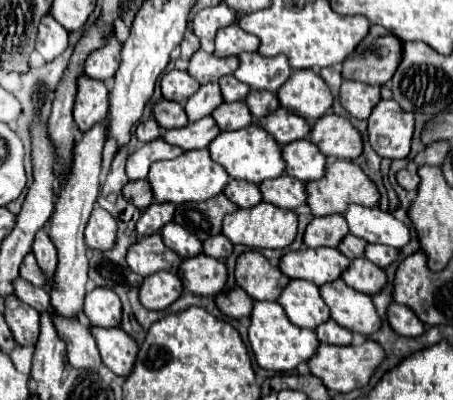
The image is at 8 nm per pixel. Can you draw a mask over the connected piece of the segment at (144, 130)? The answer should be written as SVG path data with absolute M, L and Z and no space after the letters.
M148 118L146 122L142 122L138 128L136 128L136 138L140 142L152 142L160 136L160 126L154 118Z

